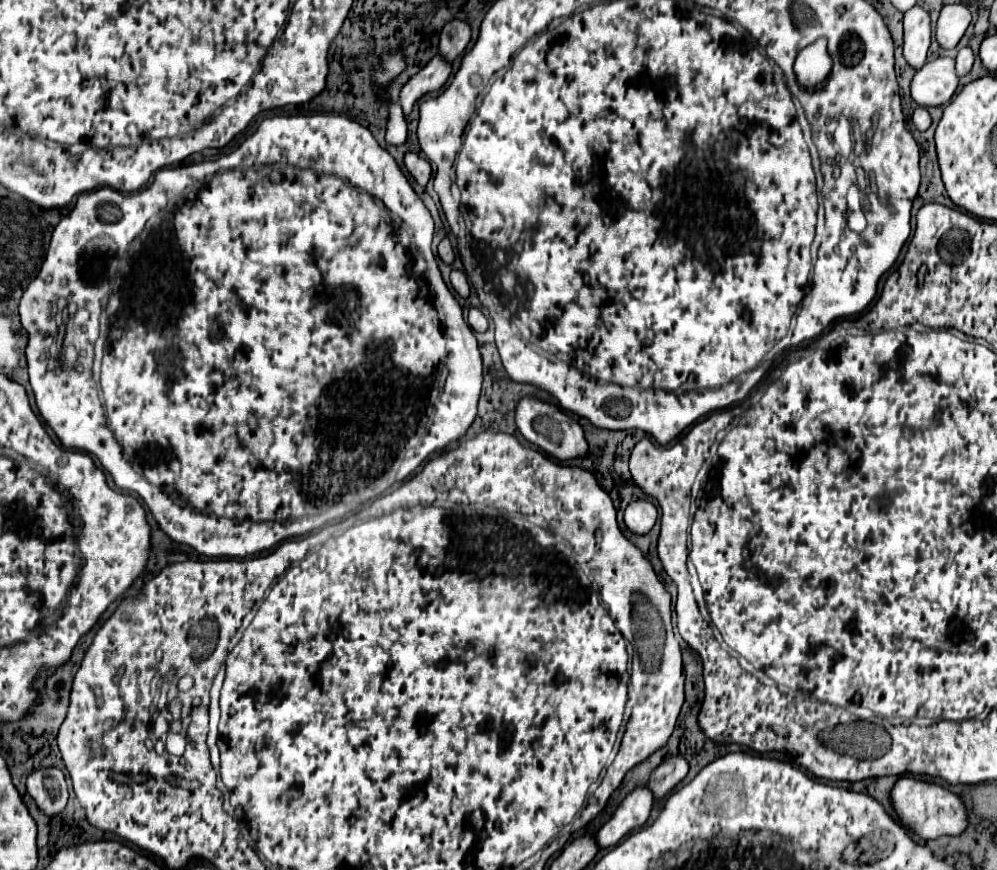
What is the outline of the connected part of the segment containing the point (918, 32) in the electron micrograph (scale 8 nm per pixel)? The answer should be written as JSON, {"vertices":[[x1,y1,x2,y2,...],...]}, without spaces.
{"vertices":[[913,6,911,10,905,12,903,24,905,24,903,56,909,62,909,66,919,70,927,60,927,50,929,50,929,42,931,42,929,14,923,8]]}

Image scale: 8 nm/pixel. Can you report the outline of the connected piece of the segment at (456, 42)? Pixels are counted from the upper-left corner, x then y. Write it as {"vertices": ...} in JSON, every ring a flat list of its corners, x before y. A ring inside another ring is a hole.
{"vertices":[[451,20,439,40,439,56,443,56,447,62,453,62,469,44,471,40,471,28,463,20]]}

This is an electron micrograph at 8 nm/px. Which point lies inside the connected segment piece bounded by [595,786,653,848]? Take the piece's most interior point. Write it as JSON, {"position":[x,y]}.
{"position":[633,812]}

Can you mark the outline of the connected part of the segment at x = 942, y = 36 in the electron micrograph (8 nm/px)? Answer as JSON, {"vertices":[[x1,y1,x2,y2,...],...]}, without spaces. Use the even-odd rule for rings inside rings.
{"vertices":[[963,4,943,6,939,20,937,20,937,30,935,30,939,46,945,50,955,48,959,40,963,38,969,22,971,22,971,12,967,6]]}

